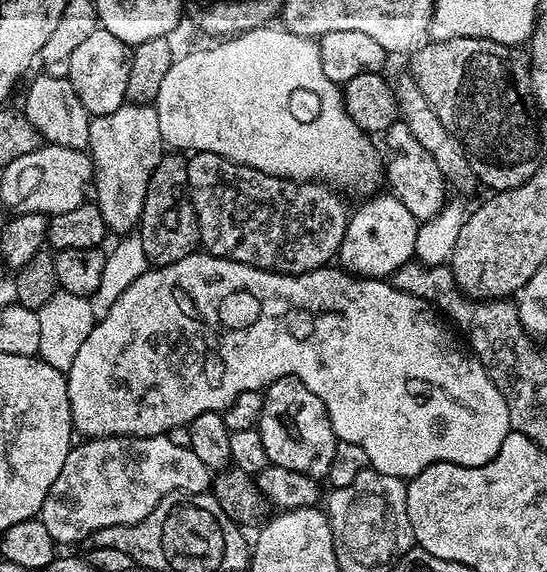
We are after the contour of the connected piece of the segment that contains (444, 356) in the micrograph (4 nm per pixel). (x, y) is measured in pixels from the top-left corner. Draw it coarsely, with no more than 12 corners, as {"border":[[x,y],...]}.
{"border":[[208,253],[143,272],[67,372],[82,436],[292,375],[408,481],[511,432],[426,299]]}

